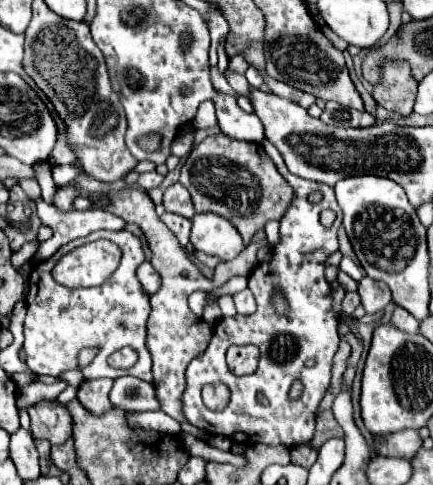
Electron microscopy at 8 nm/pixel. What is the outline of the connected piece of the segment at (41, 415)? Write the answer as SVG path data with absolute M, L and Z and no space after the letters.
M39 400L27 408L31 416L31 434L35 440L65 444L71 436L71 414L57 400Z

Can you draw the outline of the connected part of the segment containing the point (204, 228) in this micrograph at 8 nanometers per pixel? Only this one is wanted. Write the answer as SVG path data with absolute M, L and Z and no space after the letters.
M195 214L191 228L191 244L205 254L233 260L245 248L237 228L217 214Z

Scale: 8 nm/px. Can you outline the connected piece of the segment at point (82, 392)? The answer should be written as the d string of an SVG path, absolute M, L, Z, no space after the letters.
M85 380L79 386L77 398L93 414L103 414L105 410L111 408L111 402L109 402L111 386L113 386L113 380Z

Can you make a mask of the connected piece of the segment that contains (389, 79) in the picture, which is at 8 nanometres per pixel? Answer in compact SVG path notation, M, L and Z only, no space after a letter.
M383 62L381 82L373 88L377 106L383 106L401 116L413 112L413 98L417 94L417 80L413 80L407 62Z

